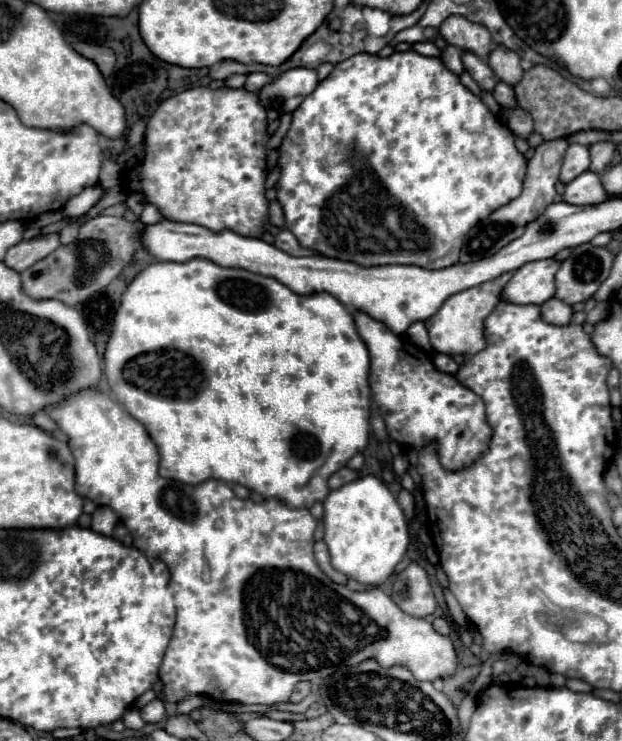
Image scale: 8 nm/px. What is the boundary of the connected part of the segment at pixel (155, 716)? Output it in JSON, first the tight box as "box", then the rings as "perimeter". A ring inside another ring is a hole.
{"box":[141,699,165,723],"perimeter":[[[153,699],[149,705],[145,705],[141,709],[141,717],[145,723],[159,723],[165,719],[165,707],[163,707],[163,701],[161,699]]]}

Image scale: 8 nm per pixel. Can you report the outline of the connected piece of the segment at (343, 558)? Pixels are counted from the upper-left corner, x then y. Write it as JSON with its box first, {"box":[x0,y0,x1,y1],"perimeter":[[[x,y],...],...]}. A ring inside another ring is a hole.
{"box":[323,475,409,585],"perimeter":[[[373,475],[351,481],[325,497],[323,511],[323,541],[327,543],[331,565],[365,585],[385,583],[409,545],[405,515],[387,485]]]}

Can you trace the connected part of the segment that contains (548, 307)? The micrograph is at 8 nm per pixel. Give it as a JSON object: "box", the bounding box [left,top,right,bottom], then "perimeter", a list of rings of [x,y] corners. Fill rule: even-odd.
{"box":[541,299,573,325],"perimeter":[[[549,299],[541,305],[541,319],[547,321],[547,323],[553,323],[553,325],[567,325],[571,321],[571,315],[573,315],[573,309],[563,303],[563,301],[555,301],[555,299]]]}

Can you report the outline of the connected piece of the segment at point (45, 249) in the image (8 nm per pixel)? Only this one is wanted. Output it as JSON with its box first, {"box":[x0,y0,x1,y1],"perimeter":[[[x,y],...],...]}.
{"box":[3,233,59,273],"perimeter":[[[57,233],[39,235],[39,237],[33,237],[29,241],[21,241],[21,243],[13,245],[7,251],[7,257],[3,263],[9,269],[21,273],[23,269],[29,269],[33,263],[37,263],[39,259],[53,253],[57,247],[59,247],[59,235]]]}

